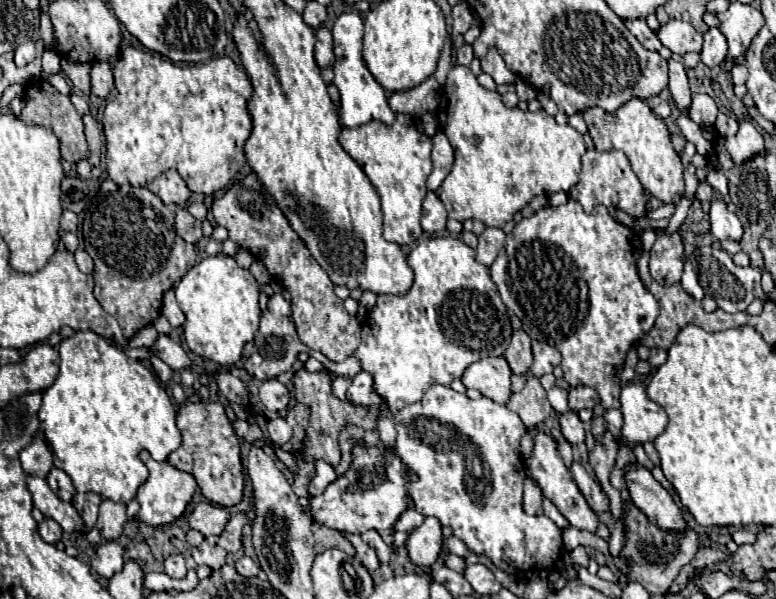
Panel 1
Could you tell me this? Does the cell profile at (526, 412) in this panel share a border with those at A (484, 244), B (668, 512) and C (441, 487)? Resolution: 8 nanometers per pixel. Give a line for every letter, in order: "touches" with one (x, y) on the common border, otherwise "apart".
A: apart
B: apart
C: touches (517, 415)

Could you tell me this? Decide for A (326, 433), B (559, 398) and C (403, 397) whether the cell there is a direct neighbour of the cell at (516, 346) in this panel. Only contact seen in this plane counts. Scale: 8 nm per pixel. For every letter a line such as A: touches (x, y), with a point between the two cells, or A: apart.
A: apart
B: apart
C: touches (508, 343)

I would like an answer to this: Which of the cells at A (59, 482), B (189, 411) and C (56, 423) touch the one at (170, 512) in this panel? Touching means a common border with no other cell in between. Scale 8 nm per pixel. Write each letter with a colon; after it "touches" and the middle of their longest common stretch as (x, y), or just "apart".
A: apart
B: touches (184, 471)
C: touches (146, 466)

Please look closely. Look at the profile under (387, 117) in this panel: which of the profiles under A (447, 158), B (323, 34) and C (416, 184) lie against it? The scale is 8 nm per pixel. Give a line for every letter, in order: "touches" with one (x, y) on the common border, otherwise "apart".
A: apart
B: touches (333, 48)
C: touches (372, 121)

